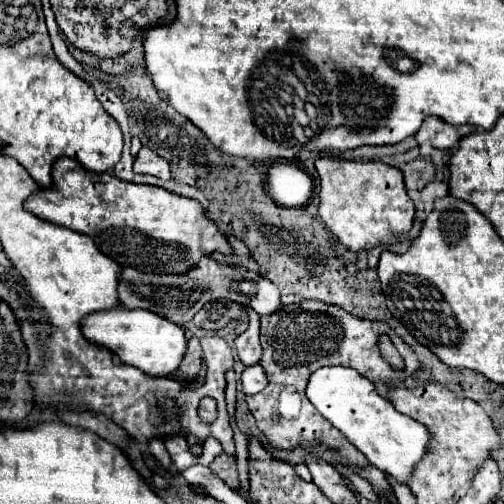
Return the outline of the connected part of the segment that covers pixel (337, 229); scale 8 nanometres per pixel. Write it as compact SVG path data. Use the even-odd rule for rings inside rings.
M321 157L315 161L321 179L319 217L353 253L397 241L397 233L409 233L413 227L415 205L409 199L403 175L397 167L379 161L339 161Z

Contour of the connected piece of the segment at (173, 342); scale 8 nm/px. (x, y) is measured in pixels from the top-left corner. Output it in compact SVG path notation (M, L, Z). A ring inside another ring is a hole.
M113 307L85 315L81 319L81 333L89 343L109 349L111 353L119 355L121 363L141 369L145 375L151 377L167 377L173 373L179 363L183 361L187 341L181 327L175 327L171 321L155 315L153 311L145 309L127 309L127 307Z

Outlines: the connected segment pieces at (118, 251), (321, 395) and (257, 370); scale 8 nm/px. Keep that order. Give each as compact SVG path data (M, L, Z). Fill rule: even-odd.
M59 157L53 163L51 177L53 177L51 187L33 193L29 199L25 199L23 207L45 221L89 235L95 241L97 249L101 249L101 253L107 255L109 259L115 259L119 265L135 267L137 271L143 273L181 275L183 271L187 271L187 267L193 267L203 255L211 255L213 251L231 255L231 247L225 235L215 227L215 223L211 223L201 203L195 203L193 199L163 191L153 185L127 183L109 173L91 173L71 157Z
M347 367L317 369L309 377L305 395L315 405L315 409L367 457L369 463L393 475L401 483L409 479L415 463L427 451L429 431L411 417L395 411L395 407L391 407L391 403L375 391L373 383L361 377L355 369Z
M259 365L245 367L245 371L241 373L241 385L243 385L245 395L259 393L267 385L267 377L263 377L263 367Z

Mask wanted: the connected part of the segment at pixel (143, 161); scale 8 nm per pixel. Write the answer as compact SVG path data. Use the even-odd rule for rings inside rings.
M141 147L135 163L133 163L133 171L135 173L147 173L147 175L155 175L155 177L161 177L165 181L171 179L171 169L169 169L169 163L159 157L155 151L151 151L149 147Z

